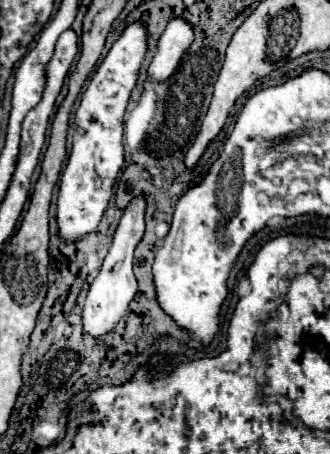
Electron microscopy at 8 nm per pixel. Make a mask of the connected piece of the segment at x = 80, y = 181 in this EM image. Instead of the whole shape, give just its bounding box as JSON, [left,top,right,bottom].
[56,21,148,241]

